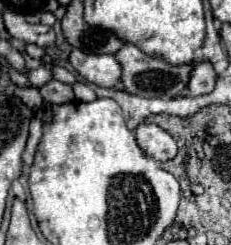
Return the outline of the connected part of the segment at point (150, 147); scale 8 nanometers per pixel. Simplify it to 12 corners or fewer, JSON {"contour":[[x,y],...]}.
{"contour":[[152,123],[136,127],[136,141],[148,157],[170,161],[174,137]]}

